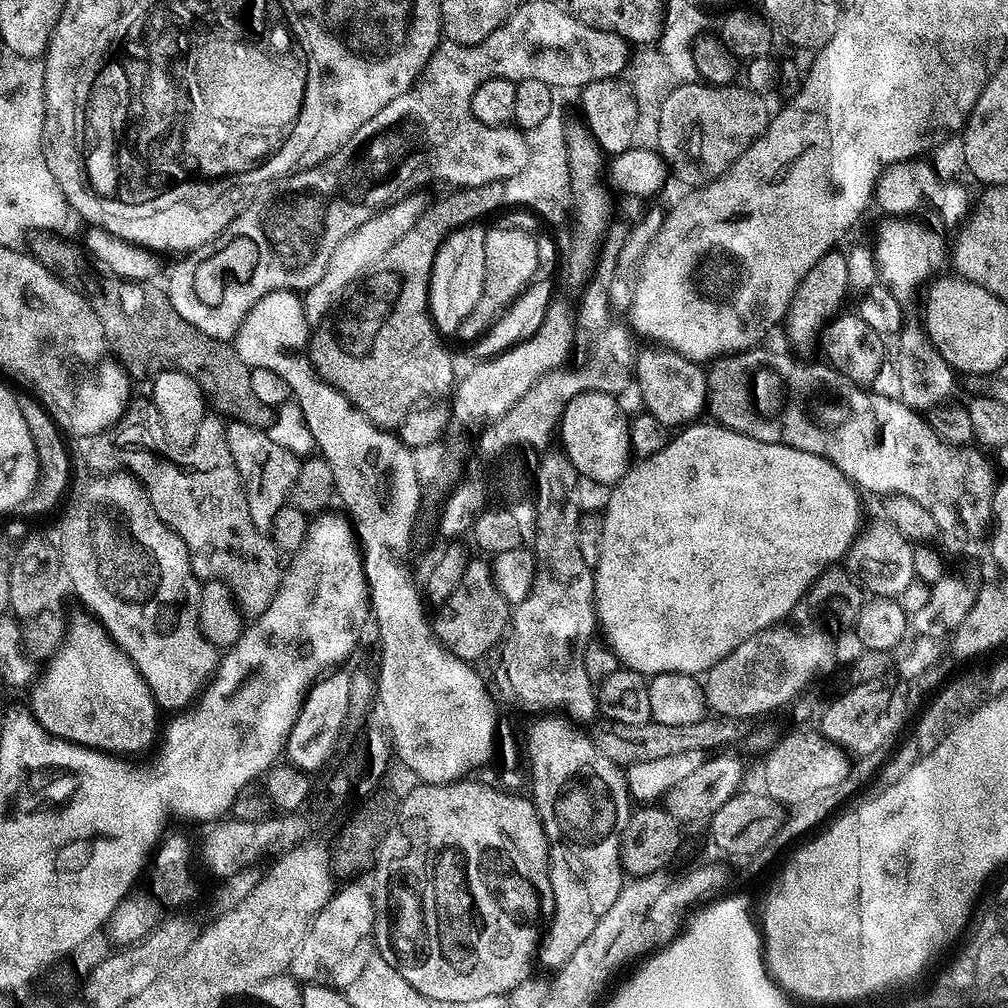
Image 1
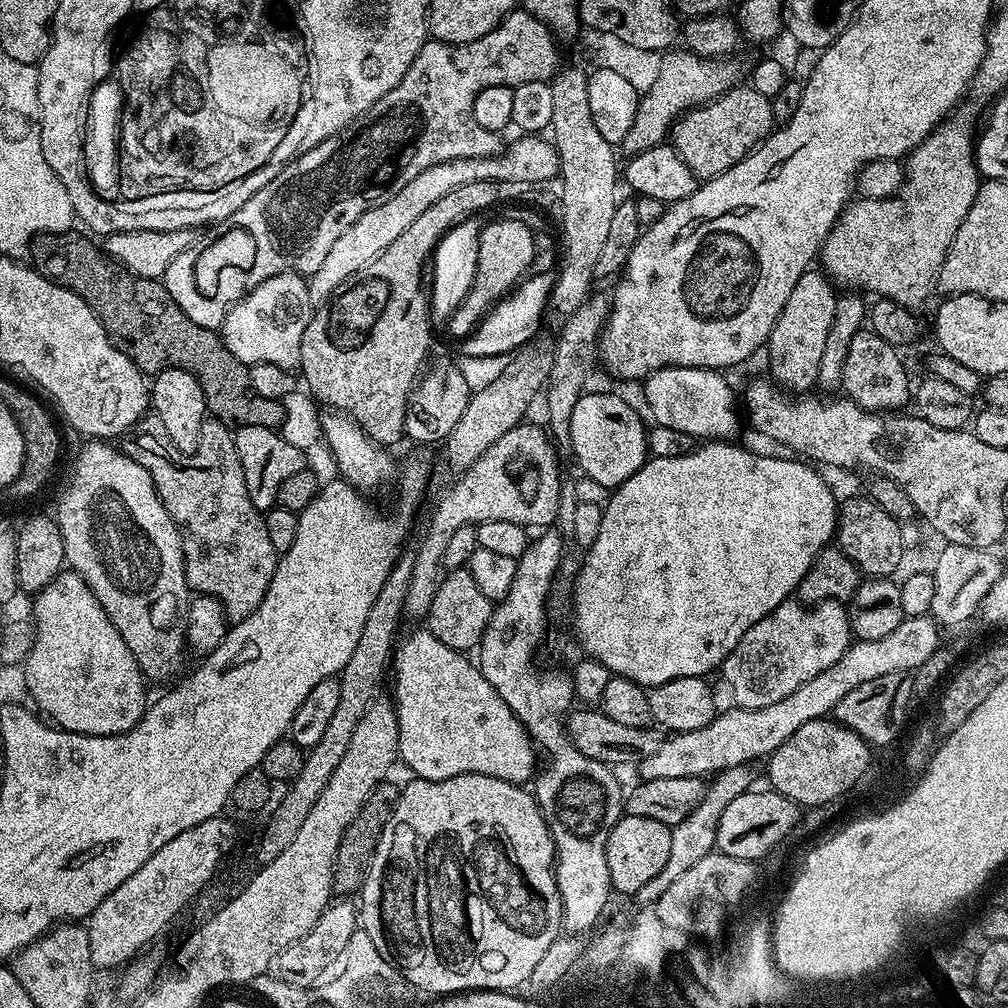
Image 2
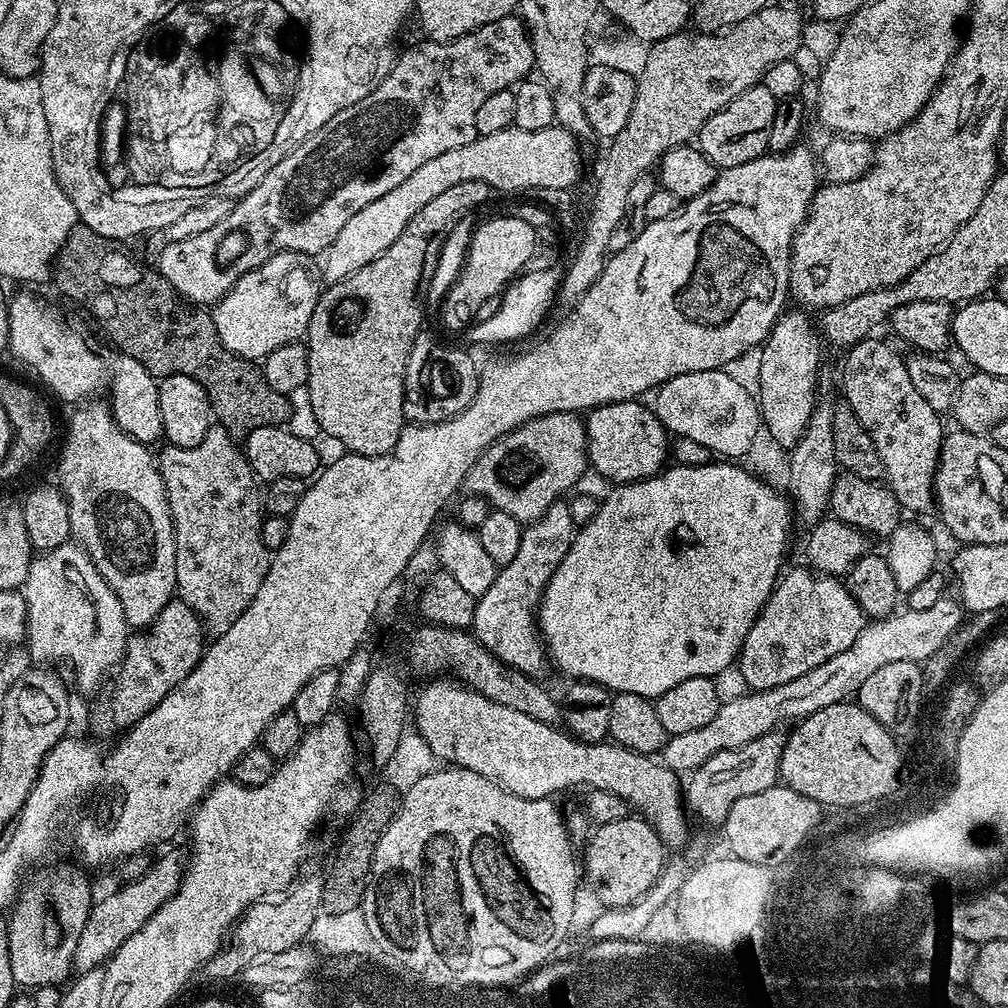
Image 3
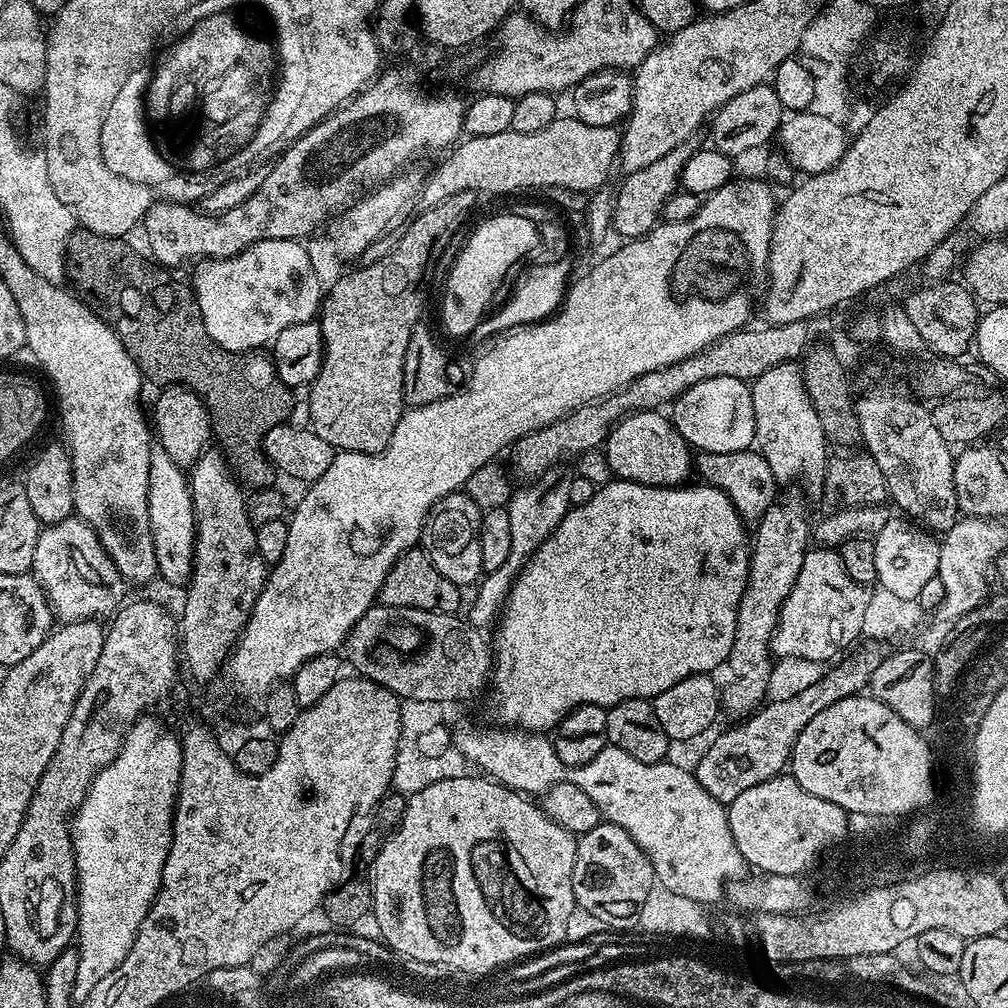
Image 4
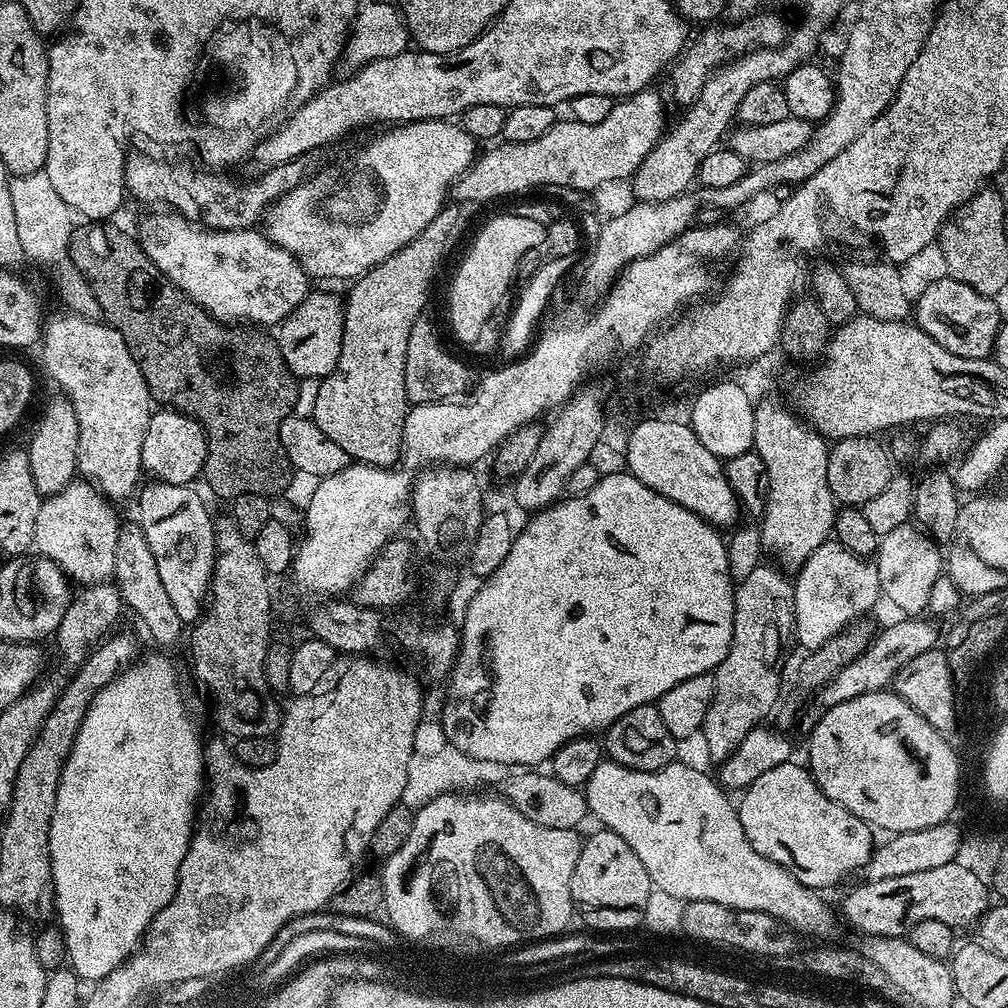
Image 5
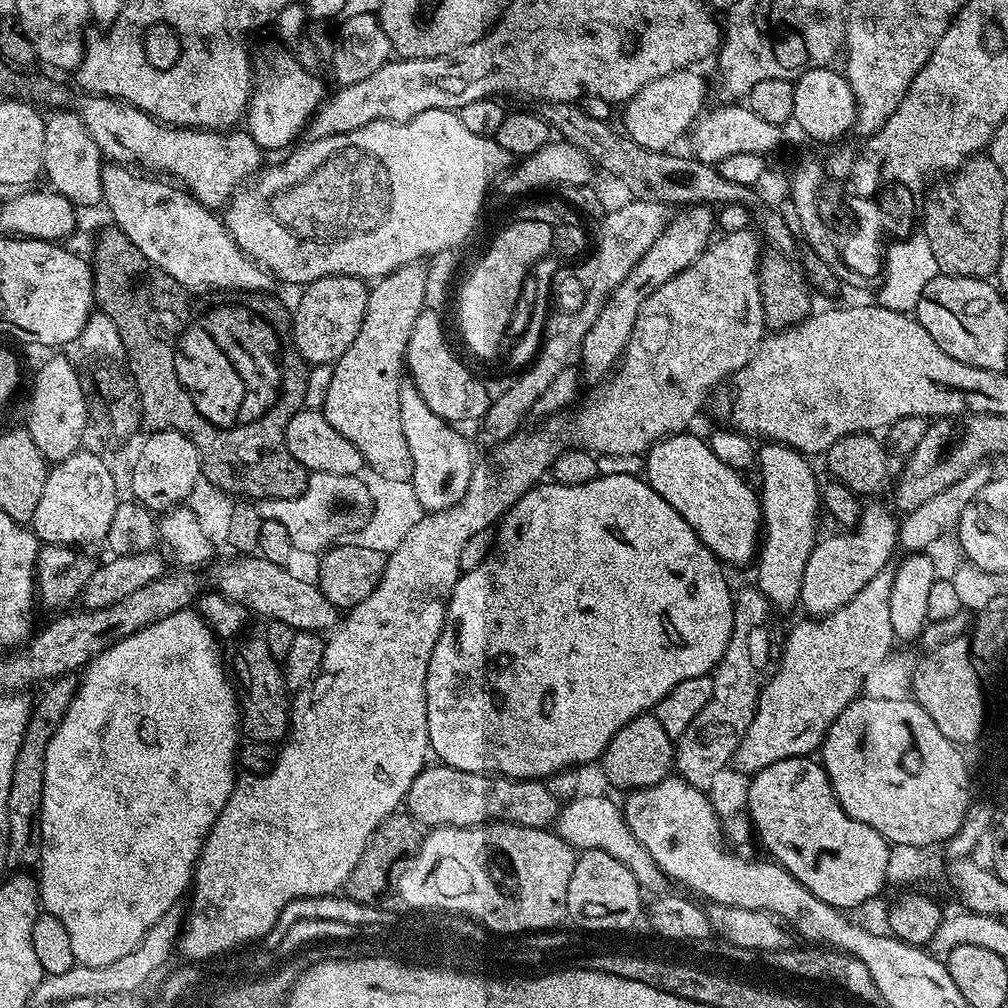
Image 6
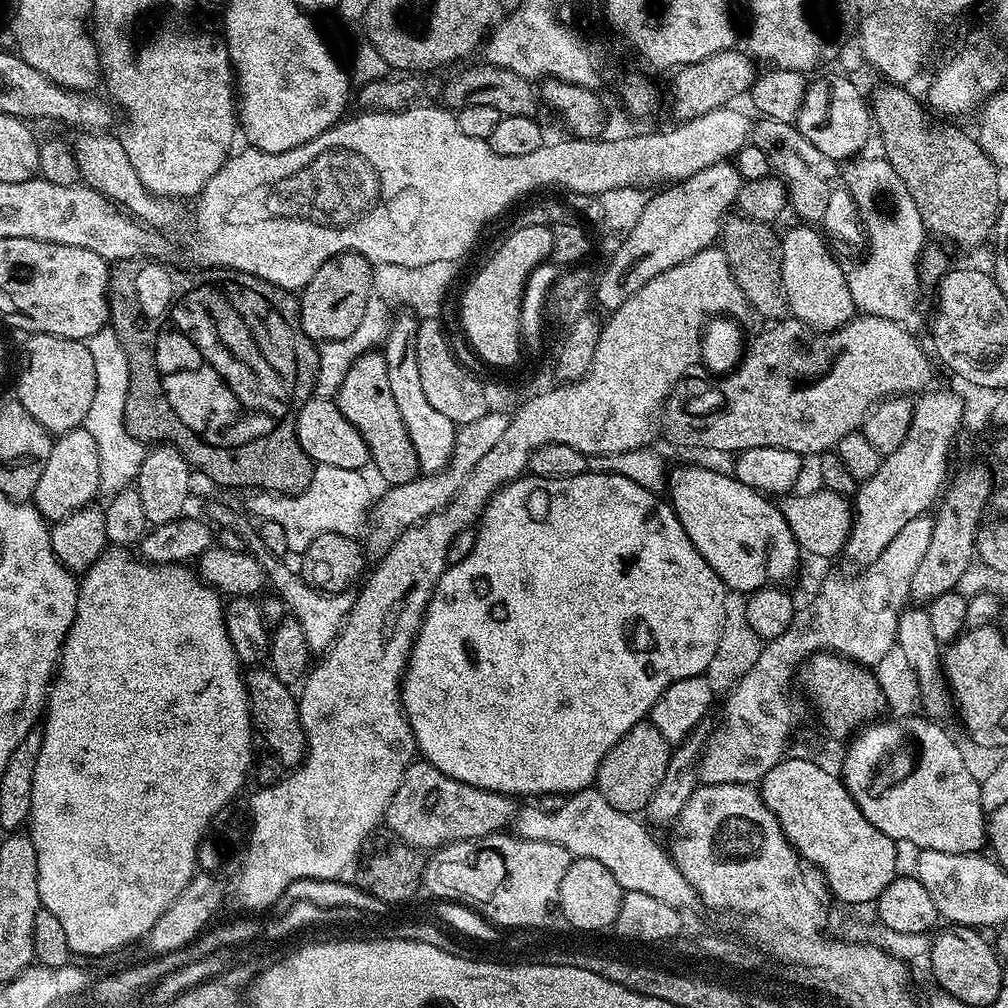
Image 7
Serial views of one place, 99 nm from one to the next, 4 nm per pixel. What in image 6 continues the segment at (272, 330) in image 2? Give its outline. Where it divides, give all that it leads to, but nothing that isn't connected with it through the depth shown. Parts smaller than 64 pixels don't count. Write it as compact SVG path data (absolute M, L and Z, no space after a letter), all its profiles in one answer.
M115 162L105 163L100 177L104 191L102 204L112 215L111 223L120 228L122 234L142 250L142 254L146 254L149 262L170 274L170 278L177 280L182 287L238 292L271 289L274 284L272 273L250 259L238 242L234 242L223 219L213 209L199 204L191 192L167 179L153 178Z

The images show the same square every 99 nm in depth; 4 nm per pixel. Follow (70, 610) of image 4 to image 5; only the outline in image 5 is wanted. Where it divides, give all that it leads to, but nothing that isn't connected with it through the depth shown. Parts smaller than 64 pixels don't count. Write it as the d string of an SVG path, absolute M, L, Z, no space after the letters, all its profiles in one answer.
M77 478L68 483L58 494L41 499L38 510L38 522L34 526L34 548L37 553L52 561L64 571L69 581L80 586L100 584L104 580L112 580L116 571L114 554L118 550L118 530L122 523L121 517L116 517L113 501L103 496L95 484L89 484L83 478Z

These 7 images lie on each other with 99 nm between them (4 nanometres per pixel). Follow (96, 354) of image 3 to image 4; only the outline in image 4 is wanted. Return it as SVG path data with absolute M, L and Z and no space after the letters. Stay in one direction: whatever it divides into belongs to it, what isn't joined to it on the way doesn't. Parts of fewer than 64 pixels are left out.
M159 442L152 446L152 481L148 487L148 525L154 534L156 556L160 559L159 579L168 584L187 585L192 576L196 549L196 515L192 505L189 477L174 463Z

